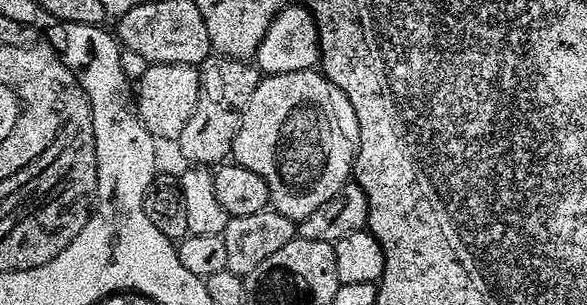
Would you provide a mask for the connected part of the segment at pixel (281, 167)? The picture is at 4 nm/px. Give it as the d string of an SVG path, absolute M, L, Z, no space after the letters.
M313 68L261 77L258 88L254 88L242 112L242 124L238 136L234 136L230 158L242 168L258 172L258 176L266 180L271 209L298 224L321 204L326 204L342 184L350 181L359 148L358 116L354 116L354 108L350 108L346 92L342 92L342 88L334 85L319 69Z

